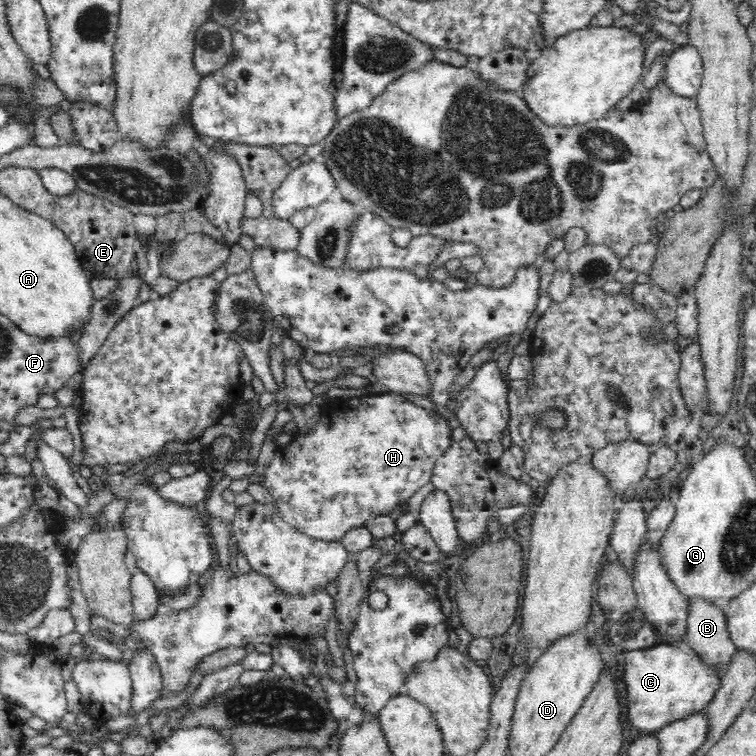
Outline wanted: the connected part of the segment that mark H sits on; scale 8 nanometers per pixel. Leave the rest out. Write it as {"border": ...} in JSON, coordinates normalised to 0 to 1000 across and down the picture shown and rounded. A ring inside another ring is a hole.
{"border":[[[504,520],[492,522],[484,526],[475,526],[466,529],[463,526],[446,526],[442,529],[433,529],[430,534],[422,537],[425,546],[422,548],[421,558],[407,570],[393,570],[389,574],[386,585],[380,591],[366,591],[364,603],[360,606],[353,622],[348,643],[362,657],[364,668],[370,675],[373,687],[384,694],[389,694],[396,702],[421,713],[422,716],[452,716],[459,704],[474,697],[481,697],[484,690],[497,685],[503,681],[511,681],[521,675],[524,669],[541,664],[542,659],[561,643],[561,640],[570,638],[574,616],[579,608],[595,594],[598,590],[598,563],[593,558],[593,550],[582,549],[579,544],[571,542],[566,545],[563,540],[542,532],[537,524],[526,520]]]}

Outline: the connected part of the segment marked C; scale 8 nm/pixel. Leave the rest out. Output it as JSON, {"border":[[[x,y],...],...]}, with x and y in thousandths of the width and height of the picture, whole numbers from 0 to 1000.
{"border":[[[903,847],[825,861],[824,868],[828,950],[841,963],[844,972],[872,967],[888,955],[931,940],[955,910],[952,888],[931,876],[923,861]]]}

